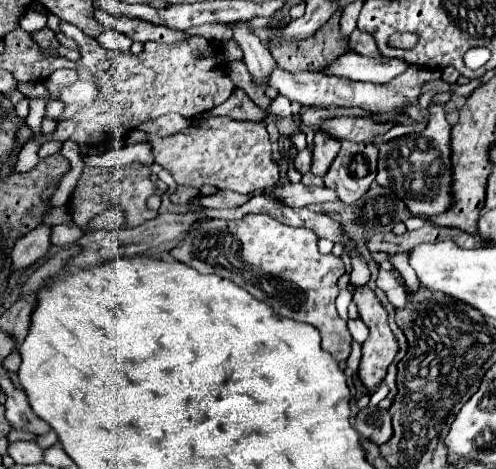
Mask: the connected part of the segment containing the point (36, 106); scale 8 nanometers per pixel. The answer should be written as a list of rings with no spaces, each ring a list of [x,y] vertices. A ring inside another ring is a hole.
[[[32,98],[30,100],[30,114],[26,118],[26,124],[36,132],[34,136],[40,136],[40,122],[46,114],[46,100],[44,98]]]

